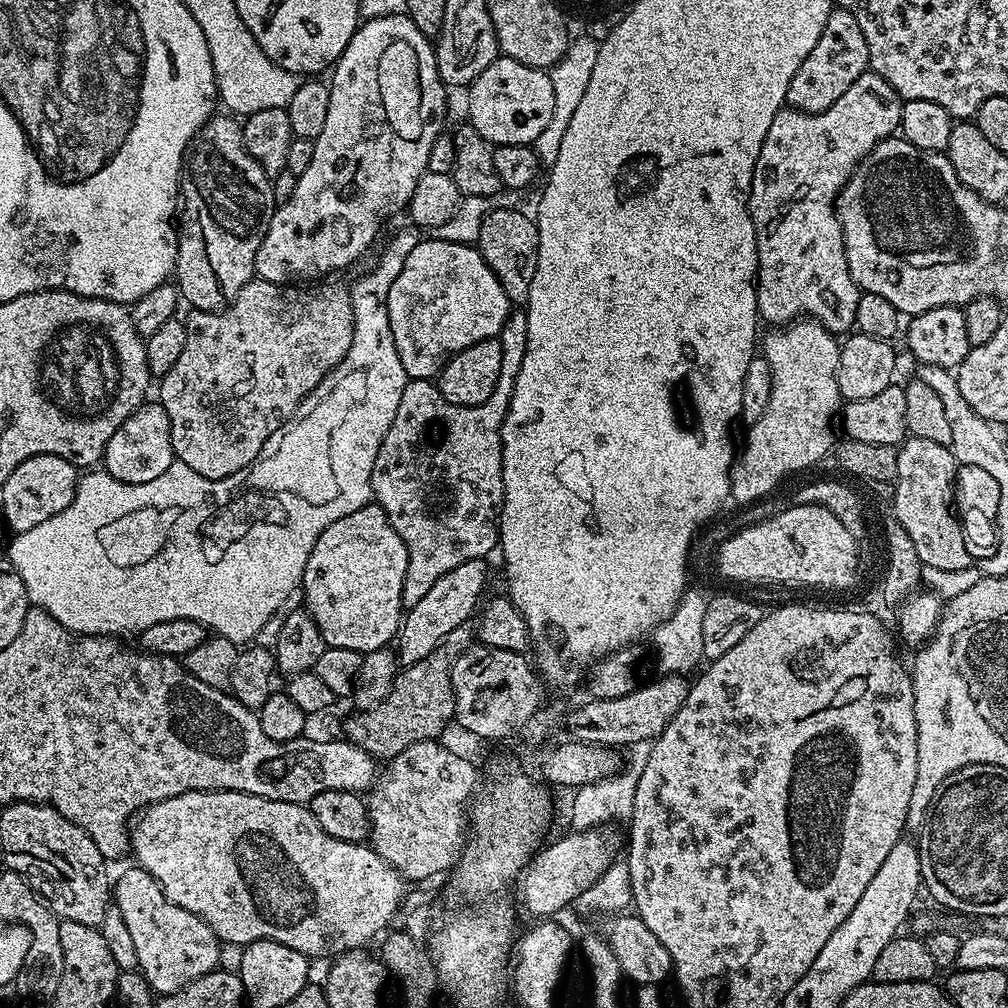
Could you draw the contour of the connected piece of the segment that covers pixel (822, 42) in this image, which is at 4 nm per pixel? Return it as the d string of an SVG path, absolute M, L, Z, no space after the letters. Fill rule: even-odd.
M833 7L830 18L826 18L826 30L822 30L822 38L818 38L814 50L806 54L802 66L798 66L790 82L787 103L800 112L824 112L834 106L834 102L838 102L838 98L850 90L852 83L867 71L866 38L862 38L858 18L842 7Z

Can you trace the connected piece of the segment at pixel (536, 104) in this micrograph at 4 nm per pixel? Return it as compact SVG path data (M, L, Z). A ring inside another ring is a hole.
M503 54L497 56L478 78L467 89L468 95L468 116L471 126L478 130L478 134L483 140L495 146L498 144L527 144L531 145L546 130L546 122L554 114L554 86L552 85L551 75L545 69L526 66L514 58Z

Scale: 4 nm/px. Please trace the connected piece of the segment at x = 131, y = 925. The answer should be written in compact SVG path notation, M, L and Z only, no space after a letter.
M131 867L126 869L117 880L115 877L114 907L120 911L122 922L126 922L126 926L130 930L134 947L138 953L138 971L152 987L153 992L156 994L177 992L190 982L217 971L222 962L222 942L216 937L214 930L210 930L210 926L206 926L206 922L202 922L202 918L190 914L190 910L182 910L182 906L174 906L174 902L170 902L166 898L162 886L158 886L156 879L145 868Z

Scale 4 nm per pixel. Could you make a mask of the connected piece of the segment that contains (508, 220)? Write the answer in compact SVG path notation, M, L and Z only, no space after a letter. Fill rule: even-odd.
M493 207L478 230L475 247L480 249L486 266L494 270L498 282L502 282L502 290L506 290L513 305L523 305L530 294L530 282L534 282L534 270L538 270L538 230L535 219L516 208Z

